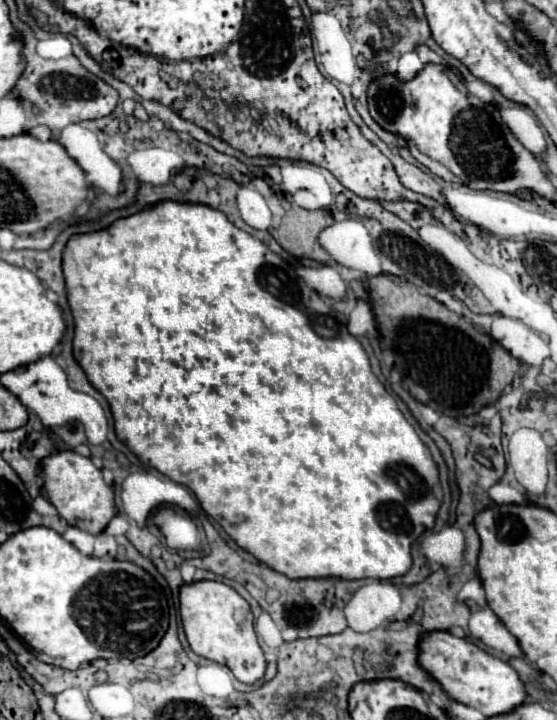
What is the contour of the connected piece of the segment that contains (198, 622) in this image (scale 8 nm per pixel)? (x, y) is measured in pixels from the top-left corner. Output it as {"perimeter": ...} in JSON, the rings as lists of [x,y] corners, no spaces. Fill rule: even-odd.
{"perimeter":[[[196,580],[190,584],[182,584],[180,618],[192,652],[228,666],[234,676],[246,684],[254,684],[264,676],[266,660],[254,634],[252,610],[234,588],[216,580]]]}

